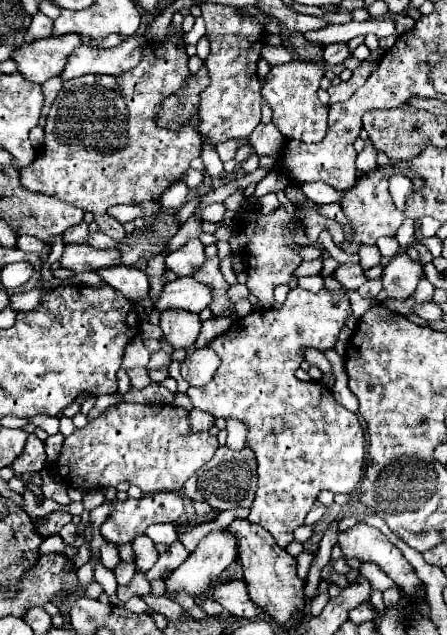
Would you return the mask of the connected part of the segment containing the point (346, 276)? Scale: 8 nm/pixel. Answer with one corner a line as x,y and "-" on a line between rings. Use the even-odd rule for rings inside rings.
345,263
339,269
335,269
335,277
347,289
359,289
367,281
361,265
353,265
353,263

